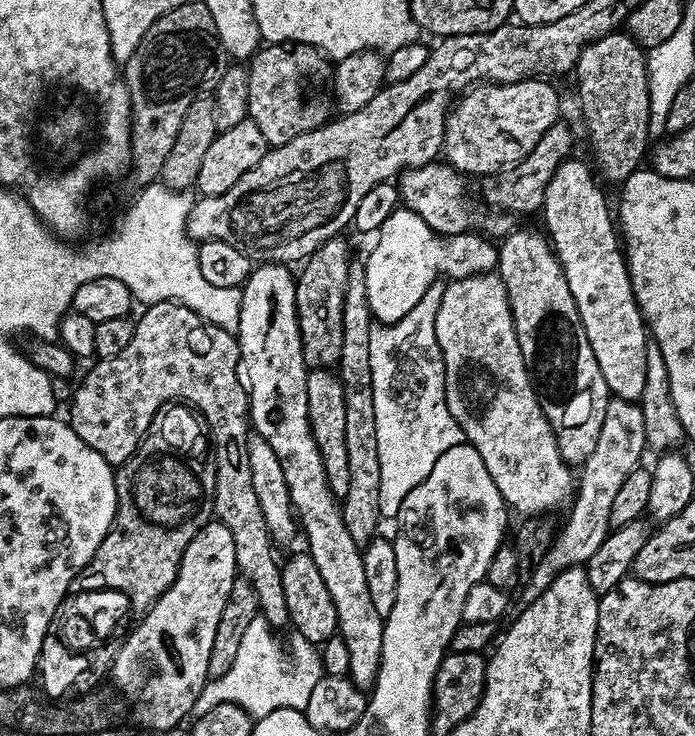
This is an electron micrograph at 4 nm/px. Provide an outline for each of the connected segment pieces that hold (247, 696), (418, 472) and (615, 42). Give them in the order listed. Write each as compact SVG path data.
M263 615L256 616L250 622L246 634L242 634L242 646L238 646L238 658L226 670L226 674L209 679L204 685L198 702L194 702L192 716L198 717L214 710L219 704L237 704L242 706L253 718L274 714L274 710L299 708L303 710L310 702L310 693L318 686L320 677L325 675L322 652L317 645L306 638L293 635L288 644L288 656L280 645L271 624Z
M437 282L431 284L426 294L396 324L385 324L373 327L370 334L370 366L373 370L374 417L378 432L378 459L381 466L381 517L394 518L400 516L400 507L406 498L434 470L434 462L450 450L450 446L465 443L464 432L454 422L454 414L450 414L450 406L446 406L446 374L442 350L436 337L436 319L438 306L442 302L445 285Z
M613 30L598 38L578 58L574 69L576 88L580 91L578 103L583 113L583 123L588 123L588 140L592 143L592 152L596 155L595 167L600 167L599 175L605 181L623 185L645 163L650 152L648 127L650 126L650 98L648 97L648 57L645 49L635 36L624 30Z

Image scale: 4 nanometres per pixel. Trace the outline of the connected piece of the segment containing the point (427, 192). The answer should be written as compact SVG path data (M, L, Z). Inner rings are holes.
M433 162L417 168L409 168L401 172L398 177L403 207L422 217L439 235L449 237L469 230L479 230L489 237L503 238L513 231L513 217L503 210L479 208L468 193L467 182L469 183L465 173L458 171L447 162Z

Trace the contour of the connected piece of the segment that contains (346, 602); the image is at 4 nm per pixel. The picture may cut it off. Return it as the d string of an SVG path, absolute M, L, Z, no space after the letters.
M264 262L253 267L252 273L242 285L242 314L238 339L240 358L246 365L248 415L255 435L266 438L266 442L270 442L270 450L274 450L274 454L278 454L282 462L282 474L286 474L286 486L290 490L292 507L298 517L302 536L308 539L306 551L314 558L314 566L318 566L322 574L322 582L326 582L326 590L330 590L334 610L338 610L338 634L346 642L346 650L350 653L348 676L359 688L368 690L376 683L382 662L385 617L378 614L377 607L370 598L362 548L355 544L346 528L341 512L341 501L332 493L328 481L324 453L320 452L318 442L312 433L306 394L306 378L310 369L302 354L302 334L298 326L296 309L296 276L290 269L291 267L275 262Z

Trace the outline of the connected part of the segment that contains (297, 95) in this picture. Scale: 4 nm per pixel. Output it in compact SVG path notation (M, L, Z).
M268 44L252 57L247 65L248 81L248 119L255 122L258 130L262 130L262 138L270 146L290 142L298 134L306 134L315 128L321 128L334 116L334 96L330 91L333 65L329 57L312 44Z

